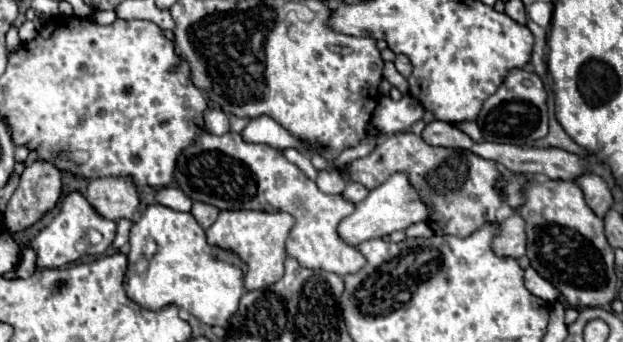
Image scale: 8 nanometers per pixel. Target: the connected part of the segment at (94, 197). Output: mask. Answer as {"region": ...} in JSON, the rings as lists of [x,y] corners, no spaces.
{"region":[[[106,176],[90,182],[86,190],[88,202],[108,220],[134,218],[140,206],[140,194],[132,178]]]}

